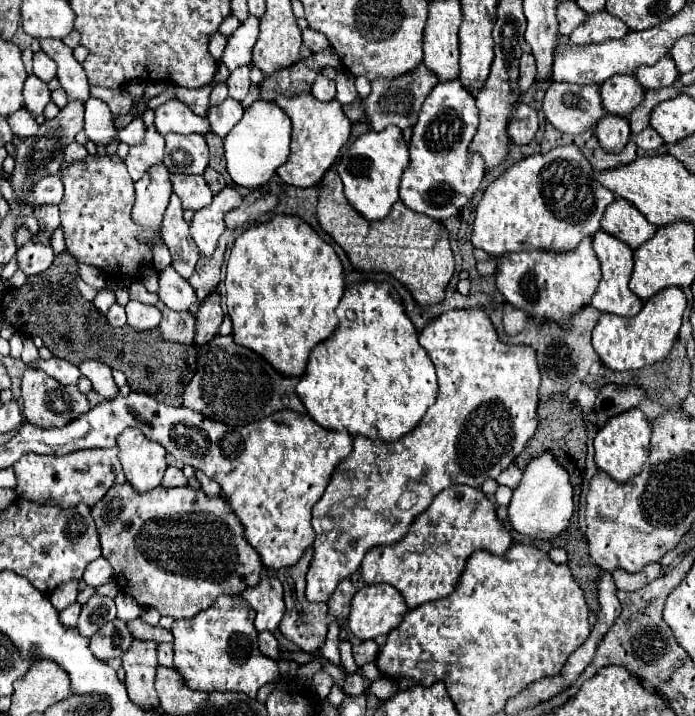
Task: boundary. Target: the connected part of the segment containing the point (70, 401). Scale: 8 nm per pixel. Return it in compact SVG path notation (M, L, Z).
M27 367L25 375L23 375L21 391L23 391L23 413L25 413L27 421L31 425L37 425L37 427L43 427L43 429L63 427L65 423L71 423L73 419L77 419L79 415L83 415L91 409L87 397L77 387L61 385L59 381L51 379L49 375L45 375L39 369Z

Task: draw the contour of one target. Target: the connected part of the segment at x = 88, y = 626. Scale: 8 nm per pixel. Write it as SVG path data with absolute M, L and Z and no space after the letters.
M93 595L85 605L79 615L79 625L77 631L83 637L93 637L105 623L115 619L115 601L111 597L101 597Z

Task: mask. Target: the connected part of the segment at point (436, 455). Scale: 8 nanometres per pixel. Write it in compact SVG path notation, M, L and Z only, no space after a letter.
M475 307L475 309L453 309L453 311L443 313L441 317L433 319L433 321L421 331L419 343L421 343L421 347L427 351L427 355L431 357L431 361L433 361L433 365L435 365L437 385L439 385L439 387L437 387L437 399L435 399L435 403L427 409L427 413L423 415L423 419L419 421L419 425L417 425L411 433L403 435L401 439L397 439L397 441L393 441L393 443L379 443L379 445L375 445L371 439L361 437L361 435L353 439L353 451L349 453L349 457L347 457L345 461L339 463L339 467L335 469L335 473L333 473L333 477L331 477L331 483L329 483L325 495L323 495L323 497L317 501L317 505L313 507L313 529L315 529L315 533L317 533L317 539L315 539L315 543L313 543L315 555L313 555L313 561L311 561L309 573L307 573L307 591L305 591L307 601L327 603L329 597L331 597L331 593L335 591L337 583L339 583L341 579L351 577L351 575L359 569L363 555L365 555L369 549L379 547L379 545L395 545L395 543L399 543L399 541L407 535L407 531L409 531L411 523L415 521L415 517L421 515L421 513L431 505L431 501L435 499L435 495L437 495L439 491L455 485L457 481L463 483L463 485L469 485L469 487L481 487L481 485L485 483L485 479L495 479L505 467L509 467L509 465L513 463L513 459L523 451L525 443L531 439L531 435L533 435L535 429L537 429L537 391L539 391L539 383L541 383L541 373L539 373L539 367L537 367L535 351L531 351L531 347L527 347L527 345L505 345L505 343L501 343L501 341L497 339L495 327L491 325L491 321L489 321L489 317L487 317L487 313L485 313L483 309L479 309L479 307Z

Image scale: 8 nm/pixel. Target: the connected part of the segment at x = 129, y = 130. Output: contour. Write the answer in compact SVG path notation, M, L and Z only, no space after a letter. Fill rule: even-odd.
M135 119L125 127L125 139L129 139L129 141L123 141L123 143L135 145L135 143L139 143L143 139L143 135L145 135L145 125L143 125L141 119Z

